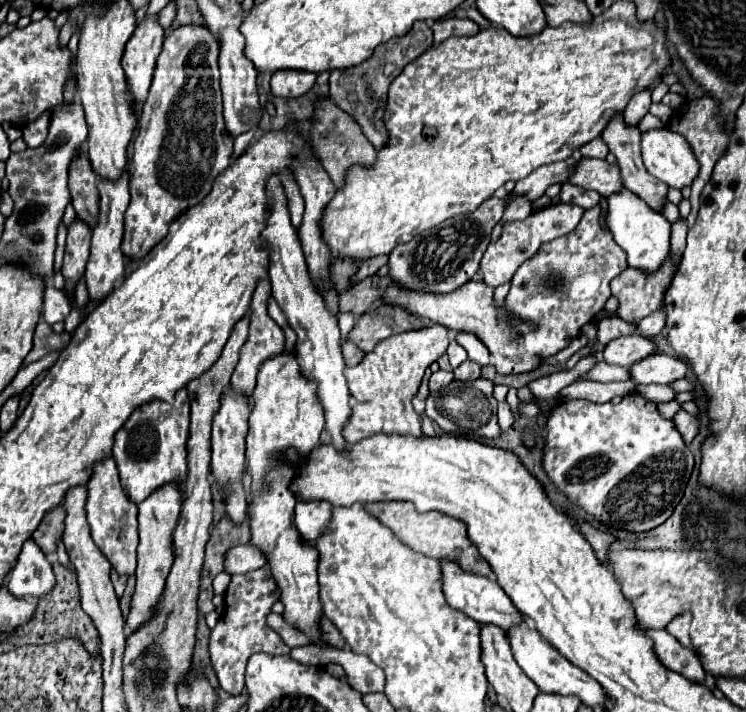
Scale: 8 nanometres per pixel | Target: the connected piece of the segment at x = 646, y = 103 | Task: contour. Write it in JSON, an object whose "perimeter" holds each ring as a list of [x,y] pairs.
{"perimeter":[[[646,88],[646,90],[642,90],[642,92],[636,92],[636,94],[632,96],[632,100],[628,102],[626,110],[624,110],[624,118],[626,118],[626,122],[628,122],[628,124],[638,124],[640,118],[648,112],[650,104],[652,104],[650,88]]]}

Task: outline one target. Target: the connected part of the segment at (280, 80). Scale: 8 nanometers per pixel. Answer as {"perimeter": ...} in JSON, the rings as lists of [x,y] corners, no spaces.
{"perimeter":[[[276,70],[272,74],[272,92],[276,96],[302,96],[304,92],[308,92],[312,88],[312,84],[316,82],[316,74],[314,72],[300,72],[300,70]]]}

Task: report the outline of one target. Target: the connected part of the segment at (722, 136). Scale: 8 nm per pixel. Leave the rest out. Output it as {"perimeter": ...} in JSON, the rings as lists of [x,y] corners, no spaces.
{"perimeter":[[[702,96],[702,98],[696,98],[696,100],[686,100],[680,108],[674,110],[674,114],[672,114],[670,122],[668,122],[668,128],[670,128],[672,132],[682,134],[682,136],[688,140],[688,144],[692,146],[692,152],[694,152],[698,164],[700,164],[700,172],[698,172],[698,176],[696,176],[694,182],[692,182],[692,196],[690,196],[692,210],[690,210],[690,214],[688,214],[688,226],[692,228],[694,222],[696,222],[696,216],[698,216],[700,194],[702,194],[704,186],[708,184],[716,162],[726,154],[728,134],[724,132],[722,124],[716,120],[716,102],[714,102],[710,96]]]}

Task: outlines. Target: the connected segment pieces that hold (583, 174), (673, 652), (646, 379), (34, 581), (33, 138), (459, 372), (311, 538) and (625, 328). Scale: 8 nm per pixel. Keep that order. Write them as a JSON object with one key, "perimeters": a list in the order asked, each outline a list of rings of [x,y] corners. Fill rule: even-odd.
{"perimeters":[[[[584,156],[576,162],[566,182],[586,190],[596,190],[602,196],[610,196],[622,188],[618,164],[608,164],[606,160],[592,160]]],[[[646,630],[646,636],[654,642],[654,652],[662,666],[696,684],[704,684],[704,668],[692,650],[680,646],[680,642],[666,630]]],[[[652,354],[630,366],[636,384],[670,384],[686,376],[686,364],[668,354]]],[[[32,538],[26,540],[16,560],[16,566],[10,572],[10,580],[6,588],[16,598],[32,596],[38,600],[48,592],[52,592],[54,586],[56,586],[56,578],[46,554],[40,552],[40,546]]],[[[52,108],[50,110],[46,110],[46,112],[42,112],[42,116],[38,118],[38,120],[34,120],[32,124],[26,124],[24,128],[22,128],[22,132],[24,132],[24,142],[30,146],[30,148],[36,148],[36,146],[42,146],[44,144],[44,140],[46,140],[46,136],[48,136],[48,126],[50,126],[50,116],[52,116]]],[[[466,360],[458,368],[454,368],[454,376],[456,380],[476,380],[476,376],[480,376],[480,366],[472,360]]],[[[298,500],[294,524],[308,544],[316,544],[316,538],[324,532],[324,526],[328,526],[330,508],[332,504],[326,500]]],[[[604,318],[598,322],[598,342],[600,344],[608,344],[610,340],[614,338],[620,338],[620,336],[628,336],[628,334],[634,334],[636,332],[636,326],[630,324],[630,322],[624,322],[620,318]]]]}

